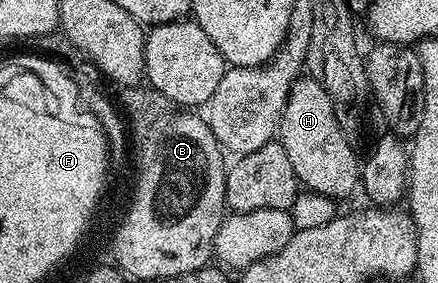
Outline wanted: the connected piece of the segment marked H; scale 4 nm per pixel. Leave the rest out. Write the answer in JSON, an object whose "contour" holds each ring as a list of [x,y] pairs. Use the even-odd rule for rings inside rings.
{"contour":[[[301,77],[292,82],[292,88],[288,94],[286,105],[280,114],[278,128],[278,142],[286,149],[286,157],[290,157],[290,165],[294,165],[294,173],[297,180],[307,190],[317,191],[319,195],[333,201],[341,201],[361,182],[361,160],[356,160],[352,152],[349,136],[338,125],[338,117],[334,117],[334,105],[326,93],[326,89],[318,80],[311,77]]]}

